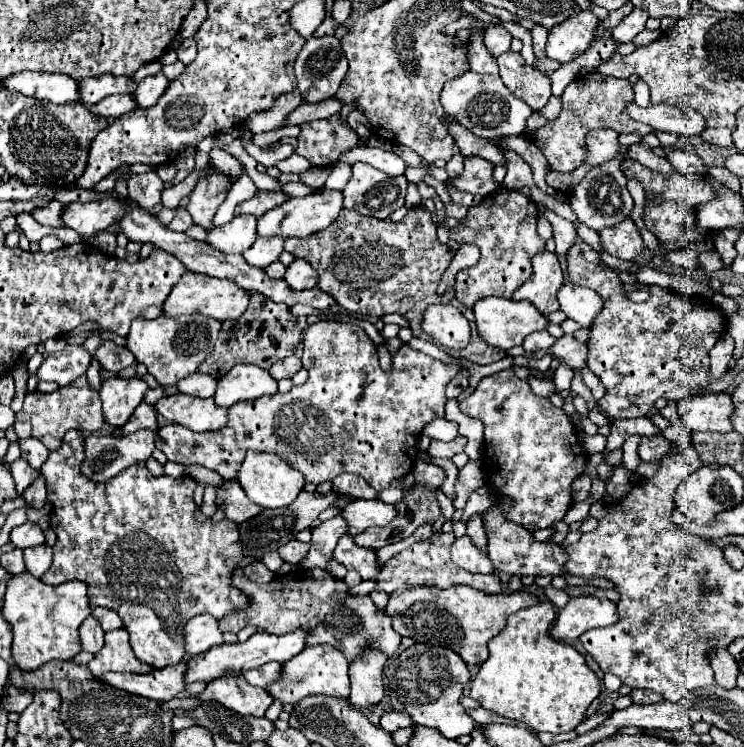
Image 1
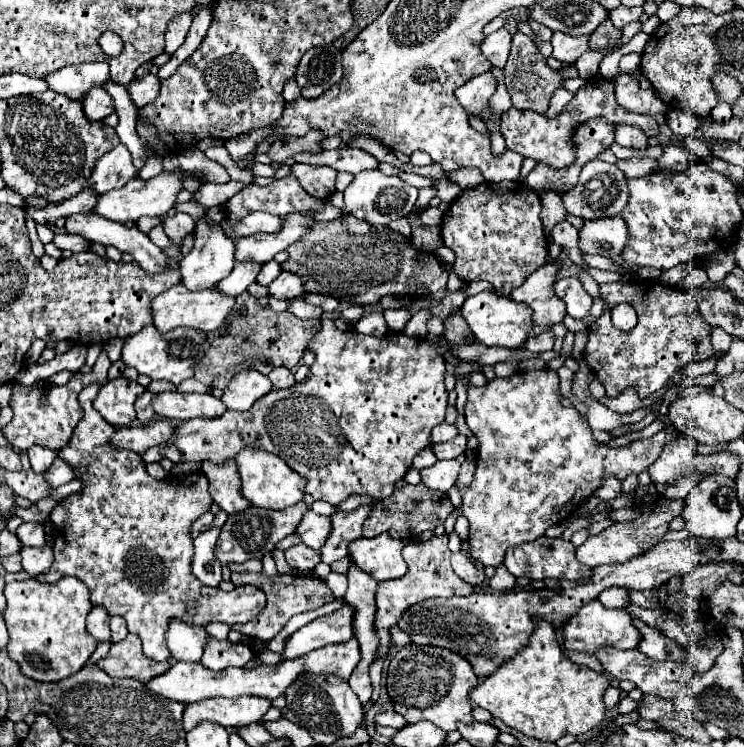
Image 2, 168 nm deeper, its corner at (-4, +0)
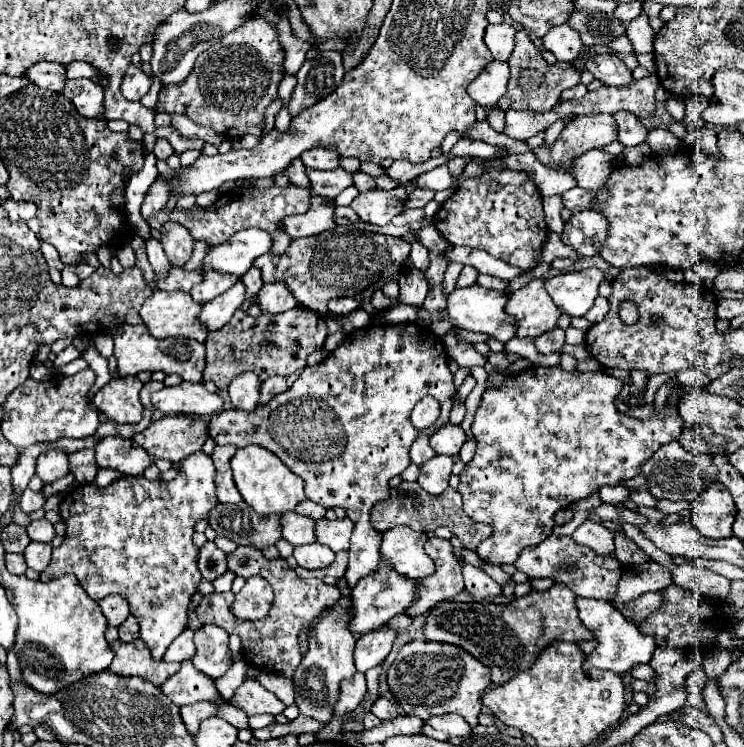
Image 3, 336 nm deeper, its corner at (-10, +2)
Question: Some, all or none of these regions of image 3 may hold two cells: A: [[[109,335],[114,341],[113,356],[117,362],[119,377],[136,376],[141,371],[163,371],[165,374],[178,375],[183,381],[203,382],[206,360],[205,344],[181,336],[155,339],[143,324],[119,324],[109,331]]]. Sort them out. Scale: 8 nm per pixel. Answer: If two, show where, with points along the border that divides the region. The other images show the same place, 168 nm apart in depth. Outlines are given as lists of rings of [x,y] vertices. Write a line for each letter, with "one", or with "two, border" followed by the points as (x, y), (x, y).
A: one

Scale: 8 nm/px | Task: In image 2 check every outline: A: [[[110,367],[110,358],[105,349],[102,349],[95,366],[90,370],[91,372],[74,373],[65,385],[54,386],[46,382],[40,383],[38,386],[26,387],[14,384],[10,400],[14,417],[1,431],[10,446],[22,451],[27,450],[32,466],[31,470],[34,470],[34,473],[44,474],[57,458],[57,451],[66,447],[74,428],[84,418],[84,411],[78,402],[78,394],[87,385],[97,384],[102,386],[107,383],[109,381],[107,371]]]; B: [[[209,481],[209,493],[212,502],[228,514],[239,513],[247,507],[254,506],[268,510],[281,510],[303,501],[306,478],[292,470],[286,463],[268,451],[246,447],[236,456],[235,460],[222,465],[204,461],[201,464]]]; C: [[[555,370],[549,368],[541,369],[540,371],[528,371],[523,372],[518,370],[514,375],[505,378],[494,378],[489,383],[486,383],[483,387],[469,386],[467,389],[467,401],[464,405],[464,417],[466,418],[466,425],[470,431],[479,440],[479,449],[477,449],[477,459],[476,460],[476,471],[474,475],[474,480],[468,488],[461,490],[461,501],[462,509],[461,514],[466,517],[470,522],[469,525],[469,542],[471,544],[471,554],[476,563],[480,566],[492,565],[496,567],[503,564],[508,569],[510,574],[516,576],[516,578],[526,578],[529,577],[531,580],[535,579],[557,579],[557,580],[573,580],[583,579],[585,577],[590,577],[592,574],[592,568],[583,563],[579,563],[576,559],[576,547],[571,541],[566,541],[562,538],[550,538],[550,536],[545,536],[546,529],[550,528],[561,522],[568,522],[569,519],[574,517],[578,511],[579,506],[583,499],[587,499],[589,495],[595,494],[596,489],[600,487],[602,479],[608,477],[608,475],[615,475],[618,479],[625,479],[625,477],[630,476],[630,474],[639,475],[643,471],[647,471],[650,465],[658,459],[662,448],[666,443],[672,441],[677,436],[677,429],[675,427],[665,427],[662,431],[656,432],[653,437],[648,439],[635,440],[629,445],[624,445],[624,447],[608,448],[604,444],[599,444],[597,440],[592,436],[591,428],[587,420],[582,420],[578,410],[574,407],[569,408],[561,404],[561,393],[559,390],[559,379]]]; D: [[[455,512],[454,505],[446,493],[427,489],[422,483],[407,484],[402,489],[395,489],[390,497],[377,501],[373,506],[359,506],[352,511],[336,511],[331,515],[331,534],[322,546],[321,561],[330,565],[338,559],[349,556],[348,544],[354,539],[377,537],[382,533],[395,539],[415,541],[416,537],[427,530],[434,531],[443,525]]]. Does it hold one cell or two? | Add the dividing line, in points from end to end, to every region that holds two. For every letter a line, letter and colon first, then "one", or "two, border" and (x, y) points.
A: two, border (26, 449), (32, 444), (39, 444), (48, 446), (56, 451)
B: two, border (235, 460), (238, 476), (241, 481), (241, 494), (251, 505)
C: two, border (544, 536), (538, 536), (531, 541), (511, 546), (503, 556), (503, 563)
D: two, border (372, 506), (369, 515), (362, 524), (362, 536)

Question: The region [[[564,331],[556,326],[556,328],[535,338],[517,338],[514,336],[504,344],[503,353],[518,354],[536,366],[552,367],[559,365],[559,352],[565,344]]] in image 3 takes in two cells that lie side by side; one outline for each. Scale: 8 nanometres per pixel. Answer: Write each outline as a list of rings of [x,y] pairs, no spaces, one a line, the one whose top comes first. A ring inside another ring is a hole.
[[[556,328],[546,331],[543,335],[534,338],[534,345],[538,353],[542,355],[559,354],[564,346],[564,331]]]
[[[514,336],[504,344],[503,353],[518,354],[536,366],[552,367],[559,365],[559,354],[542,355],[538,353],[538,350],[536,350],[536,346],[534,345],[534,338],[517,338]]]

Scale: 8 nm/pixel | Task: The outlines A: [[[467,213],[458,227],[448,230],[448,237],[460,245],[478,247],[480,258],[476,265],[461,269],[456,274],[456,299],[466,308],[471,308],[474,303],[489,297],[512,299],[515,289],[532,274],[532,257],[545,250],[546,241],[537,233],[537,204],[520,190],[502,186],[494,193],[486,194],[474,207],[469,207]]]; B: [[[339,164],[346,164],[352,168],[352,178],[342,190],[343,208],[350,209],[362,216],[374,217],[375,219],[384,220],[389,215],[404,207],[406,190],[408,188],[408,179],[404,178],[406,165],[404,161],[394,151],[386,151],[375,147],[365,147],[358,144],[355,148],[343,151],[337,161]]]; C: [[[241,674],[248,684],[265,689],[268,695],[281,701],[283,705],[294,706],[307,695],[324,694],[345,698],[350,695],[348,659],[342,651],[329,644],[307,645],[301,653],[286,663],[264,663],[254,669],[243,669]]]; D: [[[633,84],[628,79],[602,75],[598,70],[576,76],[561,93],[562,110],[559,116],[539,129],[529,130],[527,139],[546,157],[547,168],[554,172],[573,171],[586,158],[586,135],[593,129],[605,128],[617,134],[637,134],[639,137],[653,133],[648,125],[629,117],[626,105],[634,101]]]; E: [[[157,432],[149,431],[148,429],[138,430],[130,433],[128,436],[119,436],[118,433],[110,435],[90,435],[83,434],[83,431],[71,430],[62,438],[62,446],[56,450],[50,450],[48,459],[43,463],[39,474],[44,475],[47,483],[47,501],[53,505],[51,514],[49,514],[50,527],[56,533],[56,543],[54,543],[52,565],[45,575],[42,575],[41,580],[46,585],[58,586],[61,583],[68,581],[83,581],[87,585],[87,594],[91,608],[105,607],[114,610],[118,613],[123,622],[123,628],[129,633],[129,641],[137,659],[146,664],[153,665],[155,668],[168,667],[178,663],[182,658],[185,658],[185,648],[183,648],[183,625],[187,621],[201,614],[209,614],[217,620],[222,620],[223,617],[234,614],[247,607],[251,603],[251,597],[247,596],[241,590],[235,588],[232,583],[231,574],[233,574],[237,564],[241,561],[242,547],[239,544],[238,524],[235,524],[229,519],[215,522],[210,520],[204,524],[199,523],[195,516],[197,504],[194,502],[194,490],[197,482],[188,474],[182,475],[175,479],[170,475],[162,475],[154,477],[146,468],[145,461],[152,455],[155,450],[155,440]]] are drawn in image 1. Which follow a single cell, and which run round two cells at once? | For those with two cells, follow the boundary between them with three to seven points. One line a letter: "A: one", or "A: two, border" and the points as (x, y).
A: one
B: two, border (350, 167), (354, 163), (361, 161), (393, 177), (403, 177)
C: two, border (282, 664), (280, 676), (265, 688)
D: one
E: two, border (86, 435), (85, 458), (80, 472), (95, 481), (107, 480), (130, 464), (144, 462)

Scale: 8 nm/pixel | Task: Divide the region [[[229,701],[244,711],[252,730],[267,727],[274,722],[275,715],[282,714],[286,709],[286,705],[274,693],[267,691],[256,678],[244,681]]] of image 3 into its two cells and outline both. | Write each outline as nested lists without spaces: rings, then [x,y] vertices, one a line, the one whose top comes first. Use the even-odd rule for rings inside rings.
[[[256,678],[244,681],[229,701],[244,711],[246,716],[277,715],[286,709],[286,705],[274,693],[267,691]]]
[[[256,714],[253,716],[247,716],[249,728],[252,730],[258,730],[267,727],[275,720],[275,715],[269,714]]]

